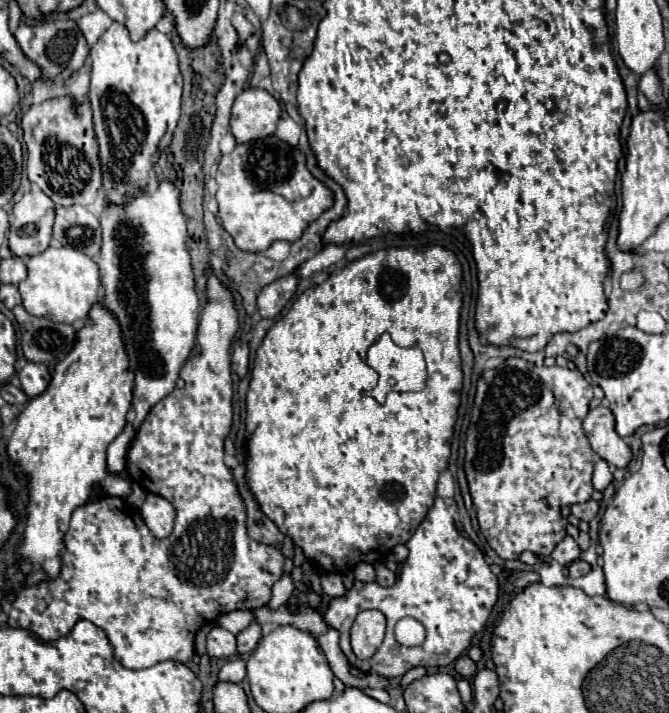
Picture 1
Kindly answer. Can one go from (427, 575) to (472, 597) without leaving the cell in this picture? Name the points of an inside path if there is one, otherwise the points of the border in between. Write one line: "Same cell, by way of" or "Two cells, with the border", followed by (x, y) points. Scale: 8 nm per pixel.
Same cell, by way of (449, 588)

